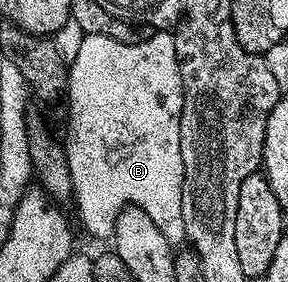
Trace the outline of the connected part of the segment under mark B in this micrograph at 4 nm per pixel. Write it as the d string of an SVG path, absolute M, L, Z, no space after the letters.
M158 29L138 43L121 43L112 37L82 35L74 60L69 60L65 101L70 102L70 140L65 140L66 160L74 186L73 202L78 202L82 223L94 239L109 240L116 217L125 207L139 207L156 221L172 245L186 243L182 186L184 161L180 157L180 113L184 105L182 78L173 34Z

